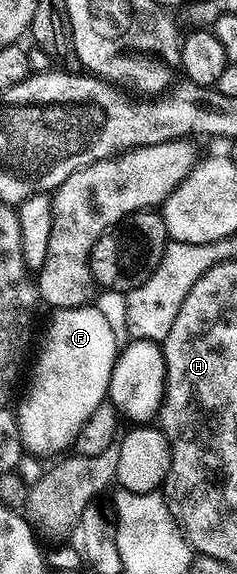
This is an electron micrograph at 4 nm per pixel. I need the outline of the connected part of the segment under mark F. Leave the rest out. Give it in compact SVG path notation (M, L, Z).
M95 305L86 307L60 307L50 312L47 332L43 335L43 344L39 347L39 356L35 359L35 368L31 371L31 384L23 395L17 408L20 437L28 452L36 451L47 455L50 451L66 452L74 444L81 425L89 421L93 409L108 398L110 379L116 356L121 346L114 341L113 332L105 321L104 314Z

